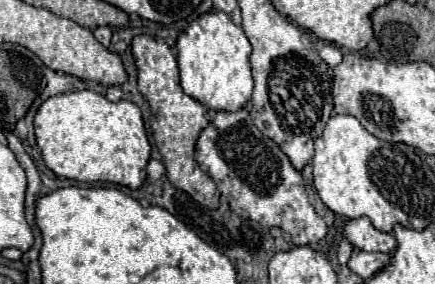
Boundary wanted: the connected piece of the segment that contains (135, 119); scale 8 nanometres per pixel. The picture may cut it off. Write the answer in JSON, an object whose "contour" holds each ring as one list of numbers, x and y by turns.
{"contour":[[78,90,48,98,34,116,36,142,46,166,78,182,110,182,136,190,146,180,150,142,140,108,130,100,110,102,92,90]]}

